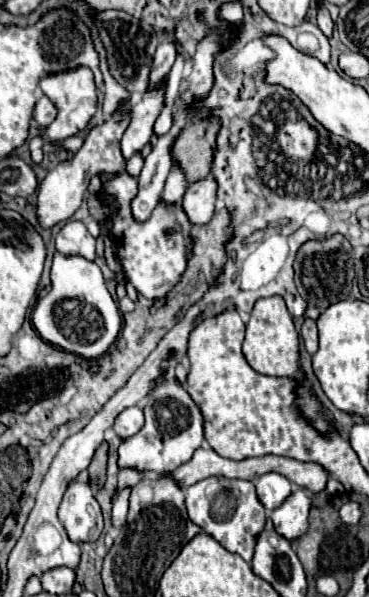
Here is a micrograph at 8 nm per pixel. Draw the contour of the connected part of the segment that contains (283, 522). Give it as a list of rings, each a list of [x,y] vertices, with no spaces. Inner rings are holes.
[[[305,490],[291,492],[285,502],[273,510],[271,520],[275,524],[275,530],[283,534],[287,540],[299,538],[307,530],[307,516],[311,510],[311,498]]]

